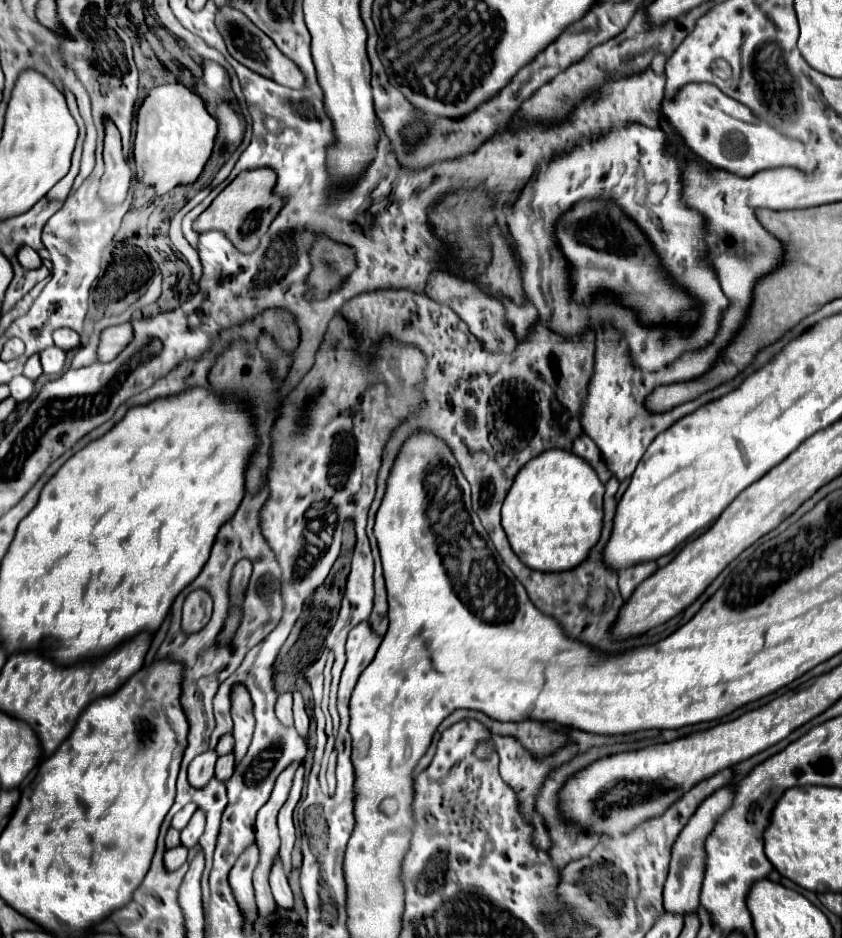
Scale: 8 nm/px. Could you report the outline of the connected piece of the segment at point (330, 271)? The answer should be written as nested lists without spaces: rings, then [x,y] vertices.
[[[318,238],[310,256],[314,268],[308,276],[308,284],[314,286],[318,298],[336,290],[348,272],[352,272],[352,248],[344,248],[344,244]]]

